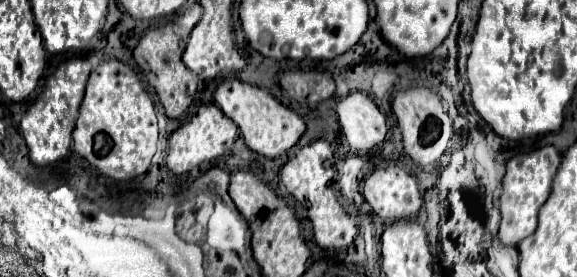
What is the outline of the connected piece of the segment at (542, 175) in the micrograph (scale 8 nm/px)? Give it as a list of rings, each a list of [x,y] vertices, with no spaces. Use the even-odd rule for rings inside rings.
[[[544,146],[538,150],[532,150],[528,154],[516,154],[506,164],[506,178],[504,178],[504,190],[500,196],[500,210],[502,210],[502,222],[500,222],[500,242],[506,246],[518,246],[526,236],[530,236],[538,226],[538,210],[546,202],[552,186],[554,172],[560,166],[560,152],[554,146]]]

